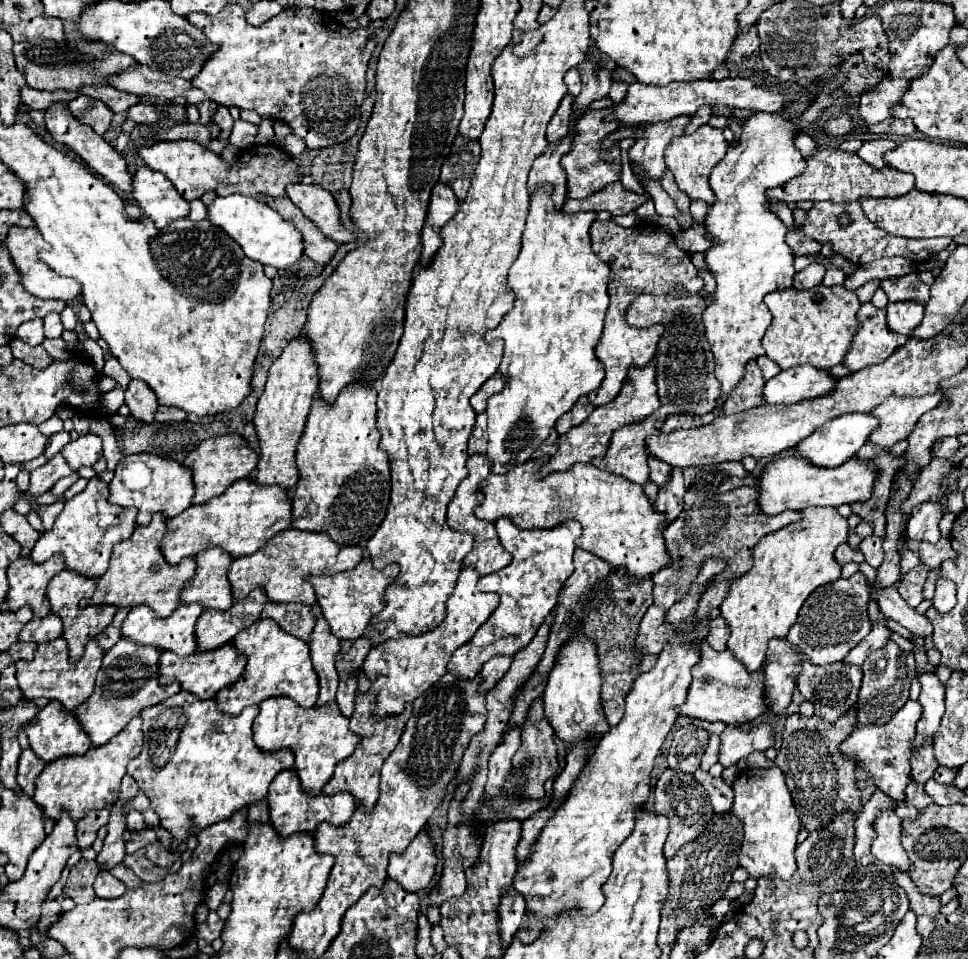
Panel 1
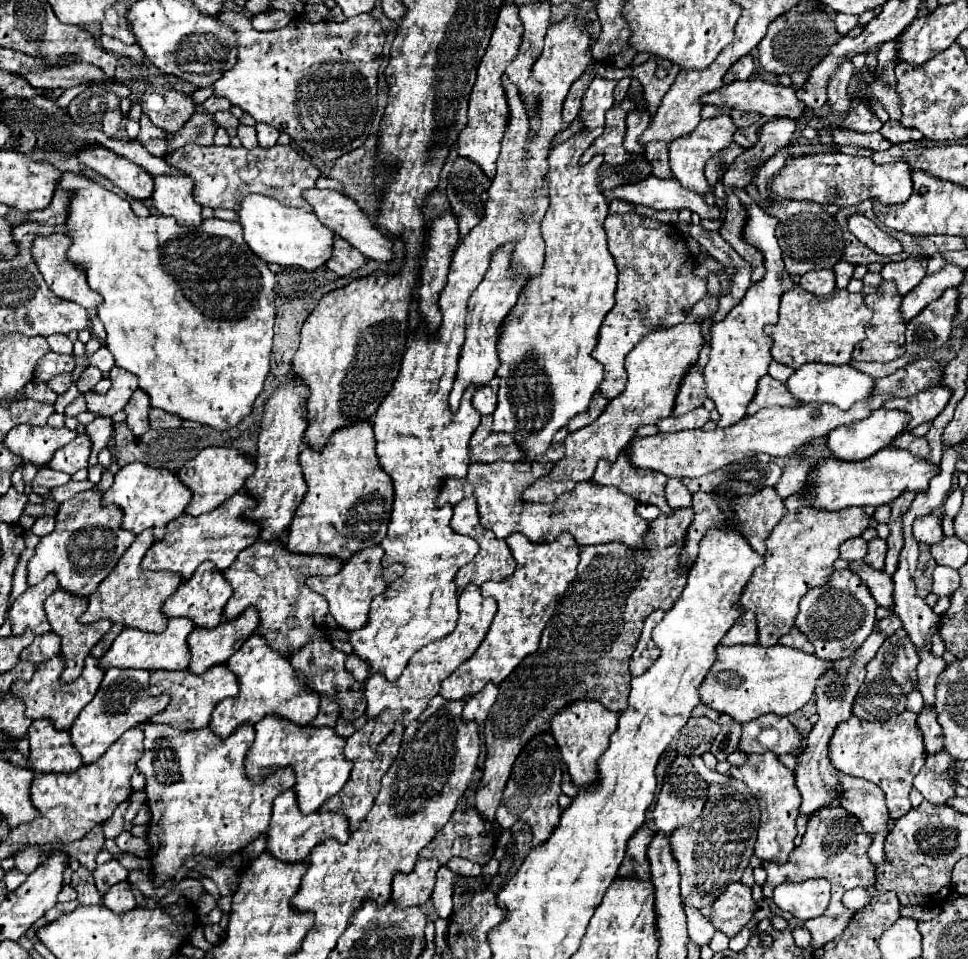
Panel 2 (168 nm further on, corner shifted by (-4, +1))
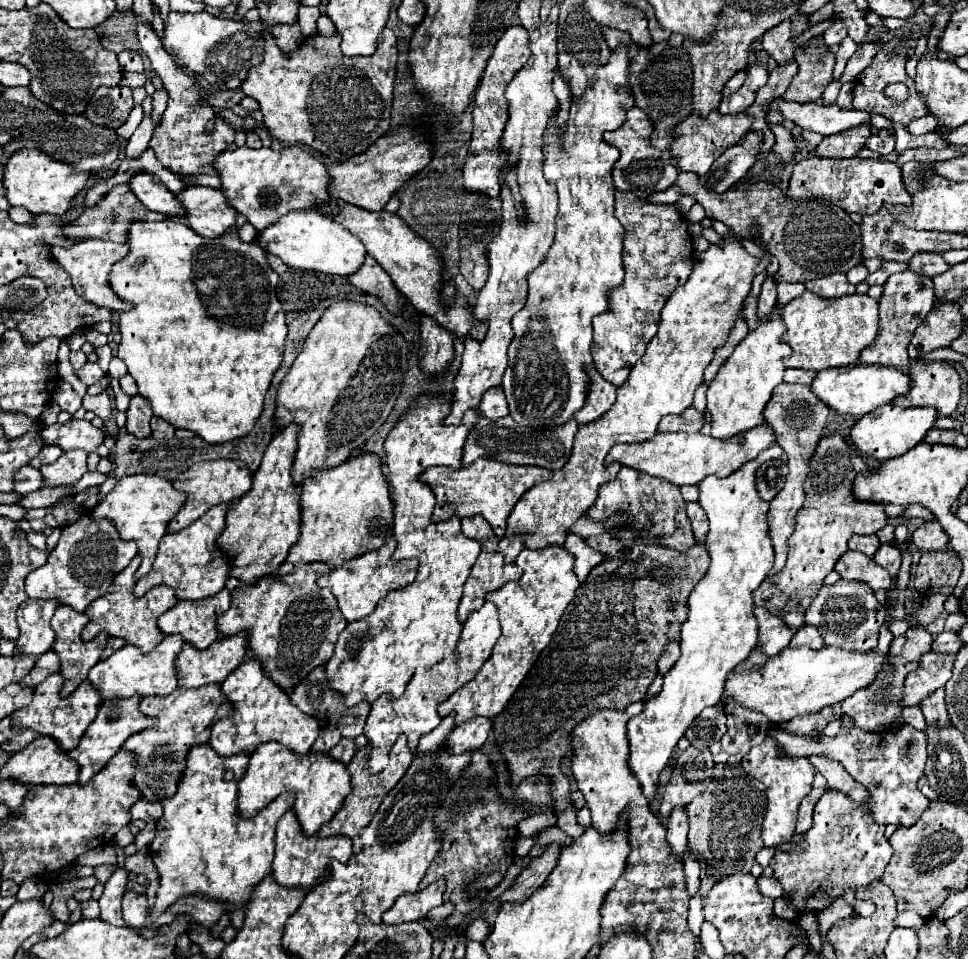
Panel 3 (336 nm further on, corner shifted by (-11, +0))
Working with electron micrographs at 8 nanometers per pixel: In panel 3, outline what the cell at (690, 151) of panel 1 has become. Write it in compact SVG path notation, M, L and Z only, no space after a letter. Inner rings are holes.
M711 111L707 117L701 118L693 113L675 129L677 139L671 143L671 153L677 159L679 171L693 171L697 175L705 175L719 153L727 147L735 145L747 131L751 129L751 117L741 115L719 115L719 111Z

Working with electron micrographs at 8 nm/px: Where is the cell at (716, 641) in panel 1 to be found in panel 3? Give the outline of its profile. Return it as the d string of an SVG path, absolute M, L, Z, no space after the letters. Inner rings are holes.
M755 607L755 617L759 621L759 643L757 649L765 653L767 657L777 655L781 649L785 649L795 635L779 617L771 615L769 611Z

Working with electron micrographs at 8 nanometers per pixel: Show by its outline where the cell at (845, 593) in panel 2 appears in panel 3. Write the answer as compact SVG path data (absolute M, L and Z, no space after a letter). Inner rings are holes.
M839 579L833 585L823 585L815 601L805 613L805 623L817 627L825 645L837 645L847 651L867 653L877 647L879 627L885 621L887 609L875 599L875 593L869 585L861 581L845 581Z

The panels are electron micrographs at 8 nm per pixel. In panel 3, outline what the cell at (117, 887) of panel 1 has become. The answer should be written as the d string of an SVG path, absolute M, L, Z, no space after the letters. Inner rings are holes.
M135 891L123 895L123 919L131 927L143 927L147 915L147 899Z

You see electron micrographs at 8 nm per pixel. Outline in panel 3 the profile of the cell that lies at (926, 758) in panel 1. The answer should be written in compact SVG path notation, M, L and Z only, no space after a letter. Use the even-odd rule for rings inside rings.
M937 689L931 697L927 697L927 699L923 699L919 703L919 707L921 707L923 715L925 715L927 727L949 727L951 725L943 699L945 699L945 691Z

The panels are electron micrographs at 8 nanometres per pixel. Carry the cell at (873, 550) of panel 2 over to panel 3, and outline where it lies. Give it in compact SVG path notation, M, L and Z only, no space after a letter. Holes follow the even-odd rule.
M881 545L873 561L881 565L885 571L889 571L889 575L897 575L899 565L901 565L901 551L895 545Z

